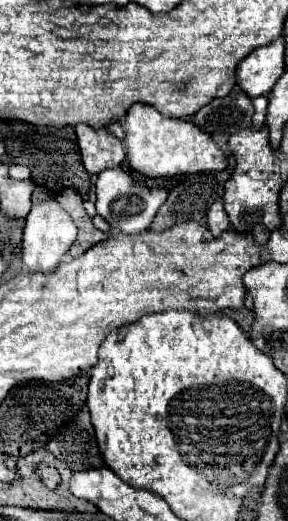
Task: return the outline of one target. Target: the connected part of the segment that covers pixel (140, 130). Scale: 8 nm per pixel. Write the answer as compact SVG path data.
M134 104L122 120L126 160L132 170L148 178L170 178L178 174L218 172L226 168L226 158L214 140L192 122L164 118L148 104Z

